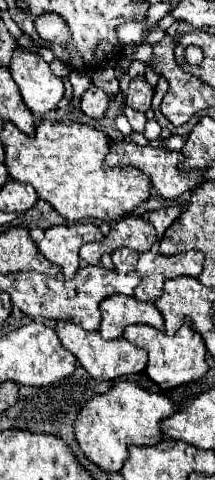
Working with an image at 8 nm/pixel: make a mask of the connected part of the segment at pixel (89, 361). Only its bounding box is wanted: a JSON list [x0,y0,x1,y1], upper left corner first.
[56,321,148,381]

